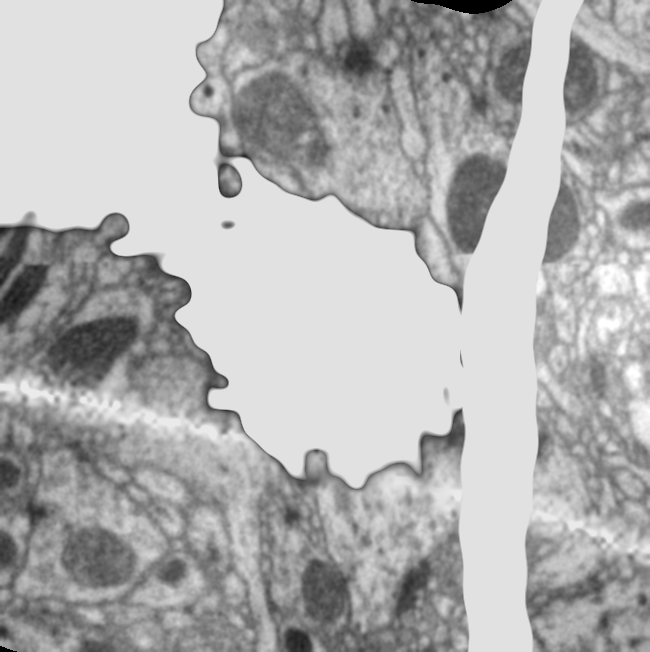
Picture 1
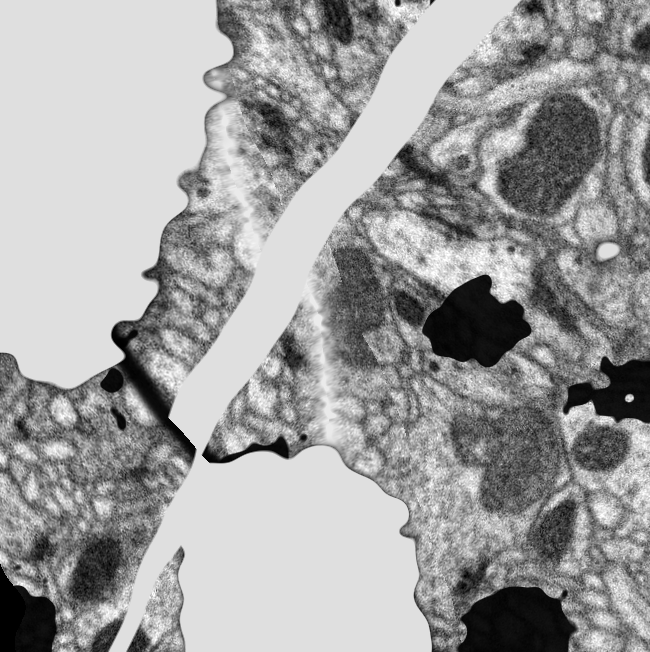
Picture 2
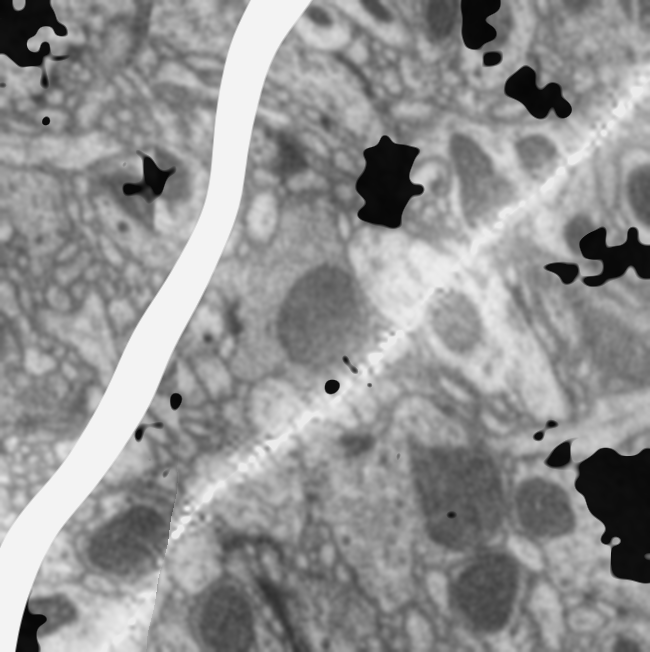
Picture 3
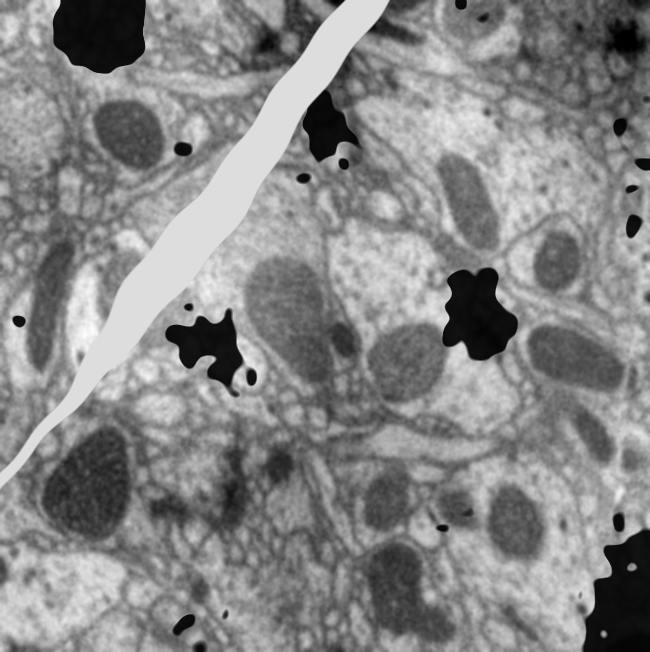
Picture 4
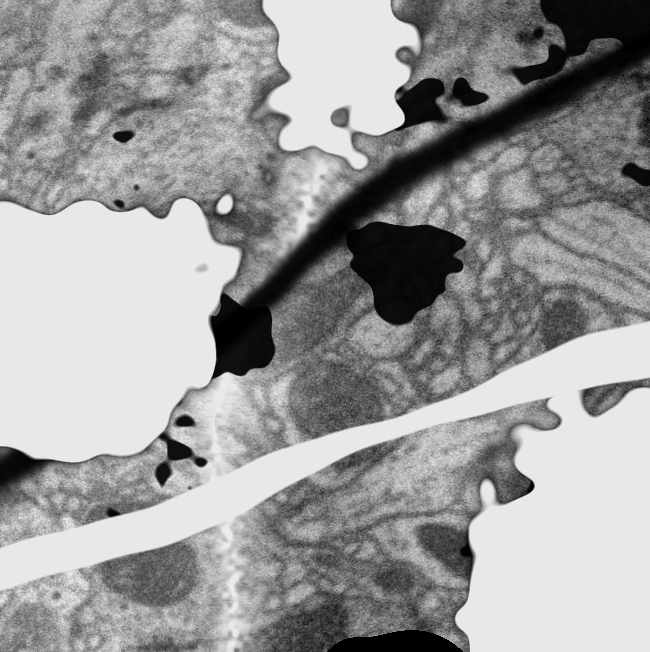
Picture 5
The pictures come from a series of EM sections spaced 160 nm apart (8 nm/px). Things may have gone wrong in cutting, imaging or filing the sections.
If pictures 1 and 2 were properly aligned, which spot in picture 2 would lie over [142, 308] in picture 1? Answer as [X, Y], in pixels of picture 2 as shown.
[555, 217]

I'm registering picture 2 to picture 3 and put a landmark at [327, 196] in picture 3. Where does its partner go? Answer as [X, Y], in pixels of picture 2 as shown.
[286, 157]

